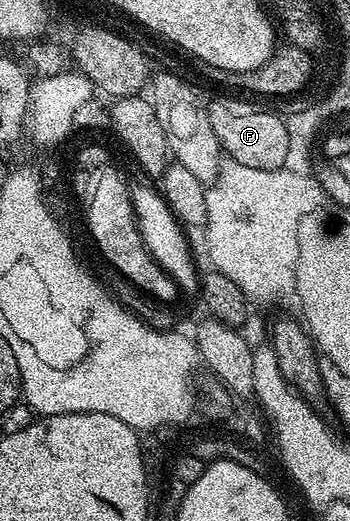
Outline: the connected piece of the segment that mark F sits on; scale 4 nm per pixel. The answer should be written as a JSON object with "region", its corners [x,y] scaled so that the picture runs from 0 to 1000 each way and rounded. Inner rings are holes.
{"region":[[[617,186],[606,196],[591,196],[597,232],[631,288],[691,321],[726,321],[734,328],[811,322],[817,290],[826,288],[814,226],[766,209],[740,209],[737,203],[694,194],[709,190],[686,186]]]}

